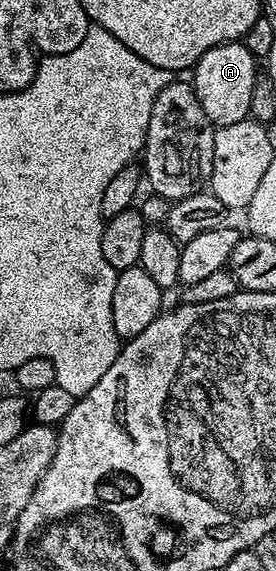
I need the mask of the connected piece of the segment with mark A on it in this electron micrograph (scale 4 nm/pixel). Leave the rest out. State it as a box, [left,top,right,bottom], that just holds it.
[193,41,257,127]

